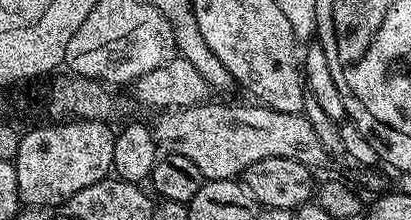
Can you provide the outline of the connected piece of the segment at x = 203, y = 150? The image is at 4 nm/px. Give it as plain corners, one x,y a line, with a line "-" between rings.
209,101
201,103
199,107
182,107
179,109
164,109
159,112
160,115
156,119
156,124
151,124
150,134
157,144
165,152
181,155
182,157
190,157
190,161
194,161
194,165
198,165
198,169
204,174
205,180
210,179
236,179
243,176
244,171
250,165
254,165
254,161
266,161
266,157
290,157
290,161
302,161
302,165
311,167
313,169
319,169
323,165
324,159
326,160
326,152
322,144
319,143
319,139
316,133
314,133
314,127
308,120
307,116
303,113
298,115
291,115
290,113
282,113
281,111
275,111
269,107
263,105
252,105
256,107
227,107
224,103
215,103
215,101

